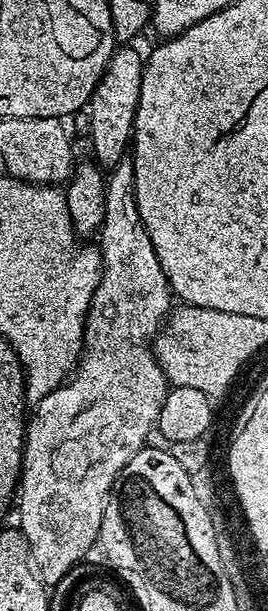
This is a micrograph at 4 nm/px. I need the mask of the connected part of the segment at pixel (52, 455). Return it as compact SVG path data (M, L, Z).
M130 160L120 162L106 178L104 193L104 222L98 231L98 249L100 252L100 279L94 288L92 303L88 305L88 312L84 319L84 349L80 355L80 361L67 382L62 383L50 396L35 403L33 412L26 422L26 437L24 439L24 465L20 471L18 483L18 506L20 502L20 522L18 529L28 541L28 552L38 577L45 584L54 584L66 576L66 572L77 569L80 561L88 554L91 546L97 545L102 520L106 512L108 497L112 494L112 486L116 483L116 477L126 468L126 464L136 453L144 449L149 441L148 433L153 433L154 427L160 421L160 409L166 400L170 389L168 377L162 372L162 368L156 362L156 355L150 343L160 333L170 311L174 306L174 295L169 287L166 276L162 272L162 264L158 264L158 256L154 252L154 244L150 244L150 232L146 232L146 224L142 224L142 216L138 212L136 181L134 180L134 168Z

